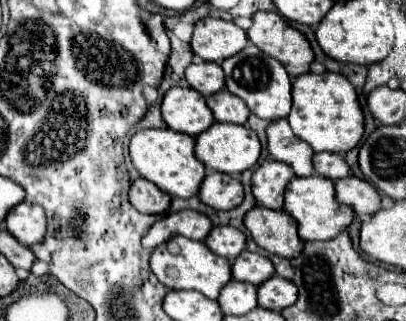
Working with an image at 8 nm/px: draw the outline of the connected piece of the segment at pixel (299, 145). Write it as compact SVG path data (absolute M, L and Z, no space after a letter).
M279 118L267 126L267 148L275 160L293 166L297 176L313 174L311 158L315 152L305 140L291 132L291 126L285 118Z

